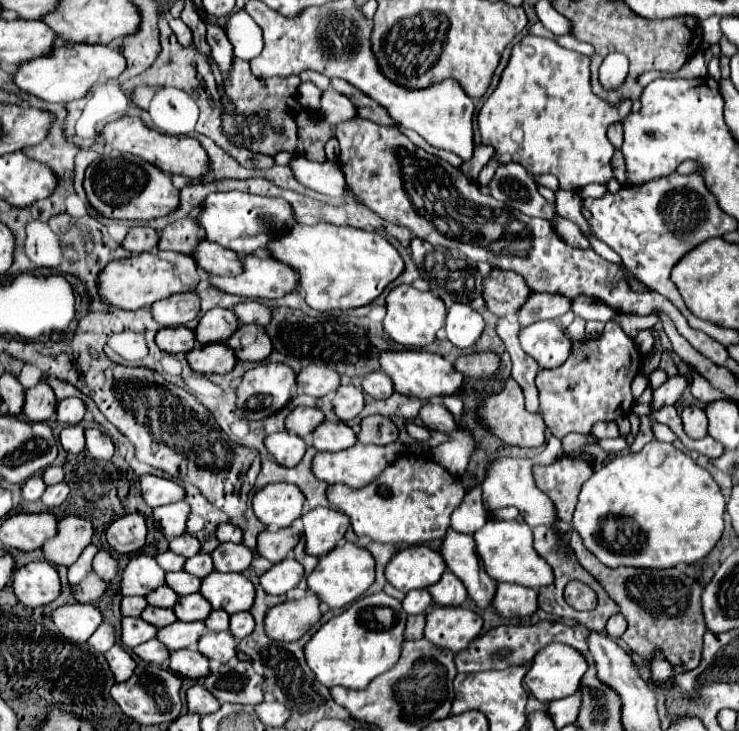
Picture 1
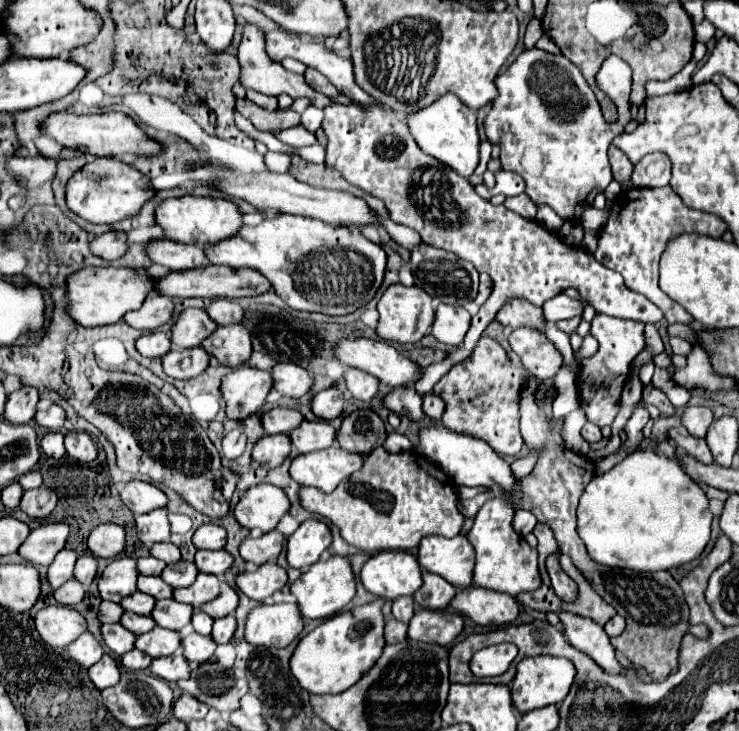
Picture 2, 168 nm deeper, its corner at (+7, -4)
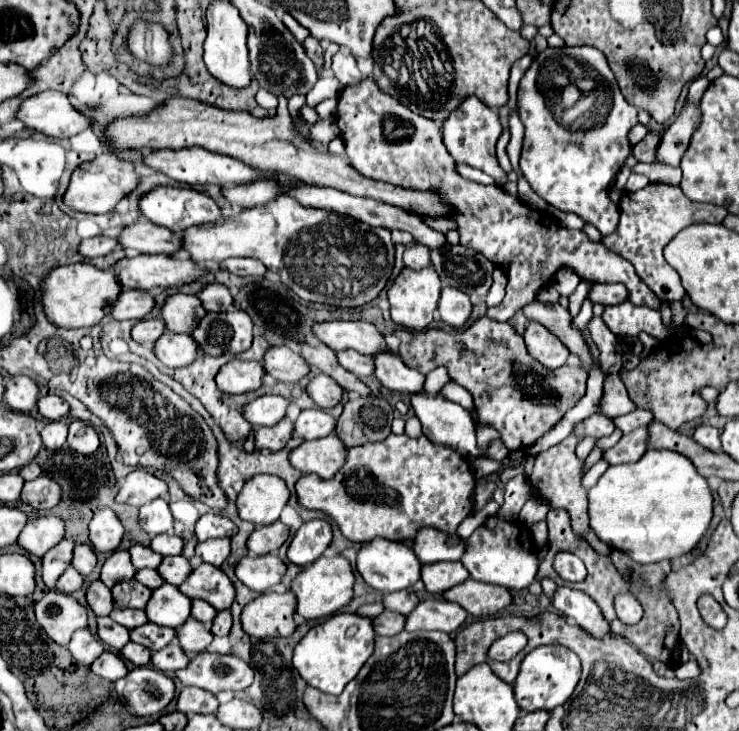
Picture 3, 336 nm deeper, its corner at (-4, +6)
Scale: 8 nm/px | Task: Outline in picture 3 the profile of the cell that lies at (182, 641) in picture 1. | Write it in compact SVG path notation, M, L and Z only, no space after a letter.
M152 622L130 630L130 640L138 642L150 650L162 650L164 646L168 646L172 640L176 638L176 628L168 628L168 626L156 626Z

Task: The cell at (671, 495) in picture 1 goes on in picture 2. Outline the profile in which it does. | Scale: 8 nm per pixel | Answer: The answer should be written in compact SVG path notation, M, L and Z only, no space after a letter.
M637 450L609 472L595 476L577 506L577 532L587 546L589 556L605 566L619 566L637 572L671 570L701 556L709 542L713 514L709 500L677 460L659 456L651 450Z

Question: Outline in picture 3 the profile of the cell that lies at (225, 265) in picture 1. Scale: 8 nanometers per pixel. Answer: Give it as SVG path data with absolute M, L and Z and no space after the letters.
M140 218L136 224L126 226L118 236L120 244L134 254L168 254L182 250L184 238L164 226L152 224L146 218Z

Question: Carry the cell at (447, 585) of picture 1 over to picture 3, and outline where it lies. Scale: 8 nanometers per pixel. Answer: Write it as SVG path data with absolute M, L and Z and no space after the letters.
M434 562L422 568L422 582L432 594L444 594L468 578L470 574L460 562Z

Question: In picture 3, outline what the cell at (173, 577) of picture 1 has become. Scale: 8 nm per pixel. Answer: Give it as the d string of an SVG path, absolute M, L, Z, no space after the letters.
M150 568L138 570L138 572L136 572L136 580L138 580L138 582L142 582L144 586L152 588L152 590L160 588L162 584L166 584L166 582L164 582L164 578L158 574L158 570L150 570Z

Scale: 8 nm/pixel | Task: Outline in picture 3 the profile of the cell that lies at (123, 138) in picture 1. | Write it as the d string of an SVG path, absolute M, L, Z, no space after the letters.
M54 90L40 92L22 102L18 120L22 120L26 128L34 128L54 138L70 138L94 126L92 116L76 110L66 94Z

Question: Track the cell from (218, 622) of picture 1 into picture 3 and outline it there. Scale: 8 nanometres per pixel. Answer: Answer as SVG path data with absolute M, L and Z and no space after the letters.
M192 602L192 618L200 620L204 626L210 626L216 614L218 610L214 606L208 606L206 602Z

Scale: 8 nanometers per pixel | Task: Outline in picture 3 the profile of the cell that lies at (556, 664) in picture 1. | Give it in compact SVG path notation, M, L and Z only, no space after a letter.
M540 646L522 660L518 678L514 682L514 698L524 712L534 712L540 708L554 710L572 696L578 680L580 680L580 658L572 650L564 646Z

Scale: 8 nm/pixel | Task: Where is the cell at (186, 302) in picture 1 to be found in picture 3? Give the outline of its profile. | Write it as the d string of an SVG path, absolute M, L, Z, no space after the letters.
M124 290L124 294L120 294L110 316L116 320L142 320L154 310L154 306L156 306L156 302L150 292Z

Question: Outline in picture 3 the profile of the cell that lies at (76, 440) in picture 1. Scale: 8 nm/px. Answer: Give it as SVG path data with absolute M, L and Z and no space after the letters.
M56 420L56 422L48 422L42 432L42 442L48 450L60 450L66 444L66 436L68 436L68 422L64 420Z

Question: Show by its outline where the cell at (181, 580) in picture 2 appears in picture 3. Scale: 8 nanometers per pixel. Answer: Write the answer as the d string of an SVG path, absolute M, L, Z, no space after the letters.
M178 554L178 556L164 558L162 564L158 566L158 570L160 570L160 574L166 582L170 582L174 586L180 586L192 574L194 566L182 554Z

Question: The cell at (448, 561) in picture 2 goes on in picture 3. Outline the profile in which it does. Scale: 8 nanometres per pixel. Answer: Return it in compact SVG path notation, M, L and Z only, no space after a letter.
M424 528L414 538L414 552L422 564L440 560L460 560L466 552L466 542L458 534L446 534L436 528Z

